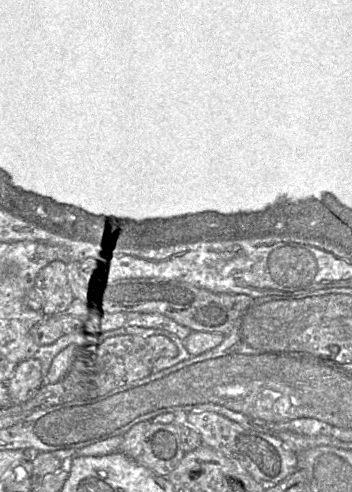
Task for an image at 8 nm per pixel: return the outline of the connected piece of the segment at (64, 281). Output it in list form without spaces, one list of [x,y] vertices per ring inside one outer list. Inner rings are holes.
[[[54,261],[43,268],[36,277],[35,287],[43,296],[43,313],[47,318],[66,313],[71,308],[74,298],[65,263]]]

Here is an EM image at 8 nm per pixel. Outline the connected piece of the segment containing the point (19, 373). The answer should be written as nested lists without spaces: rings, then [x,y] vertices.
[[[28,359],[17,365],[6,385],[12,404],[19,405],[34,397],[43,384],[40,361]]]

